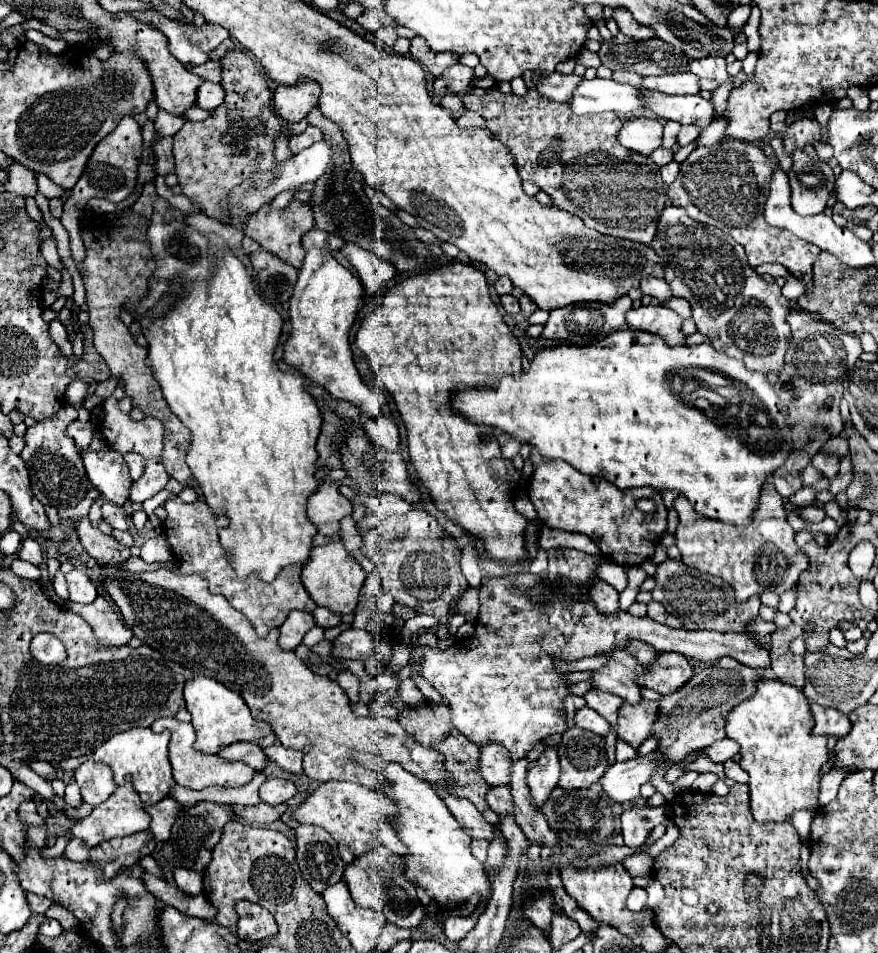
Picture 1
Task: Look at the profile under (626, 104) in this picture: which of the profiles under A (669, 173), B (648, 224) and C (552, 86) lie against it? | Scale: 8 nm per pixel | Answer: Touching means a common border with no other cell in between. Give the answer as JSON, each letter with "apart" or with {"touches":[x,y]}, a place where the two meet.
{"A":"apart","B":{"touches":[593,113]},"C":{"touches":[574,89]}}

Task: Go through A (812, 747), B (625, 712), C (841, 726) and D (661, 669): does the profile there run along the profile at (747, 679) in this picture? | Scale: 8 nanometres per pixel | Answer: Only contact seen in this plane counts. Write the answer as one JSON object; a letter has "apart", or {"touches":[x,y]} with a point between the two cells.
{"A":{"touches":[741,702]},"B":{"touches":[654,719]},"C":"apart","D":{"touches":[680,687]}}

